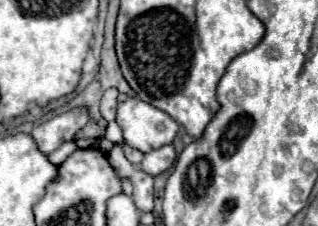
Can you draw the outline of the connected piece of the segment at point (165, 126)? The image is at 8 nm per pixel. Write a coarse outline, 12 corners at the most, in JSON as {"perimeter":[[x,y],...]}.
{"perimeter":[[128,98],[116,122],[140,152],[172,144],[172,116]]}

